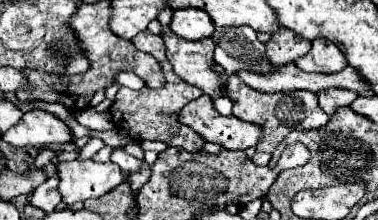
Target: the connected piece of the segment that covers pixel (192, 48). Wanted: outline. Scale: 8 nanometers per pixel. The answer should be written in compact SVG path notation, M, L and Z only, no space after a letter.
M163 28L161 36L167 44L167 60L173 64L173 70L179 78L201 88L211 98L225 96L225 84L213 70L215 42L211 38L189 42L175 36L169 28Z

